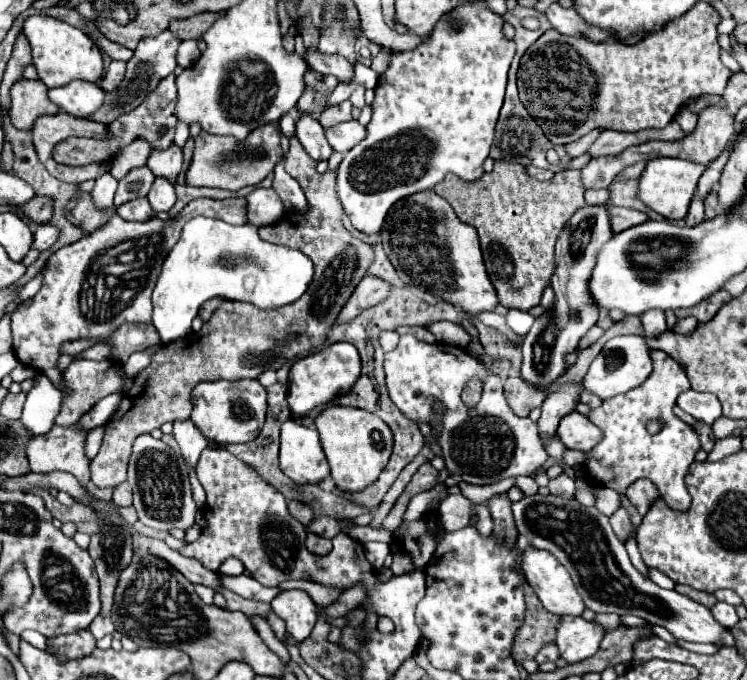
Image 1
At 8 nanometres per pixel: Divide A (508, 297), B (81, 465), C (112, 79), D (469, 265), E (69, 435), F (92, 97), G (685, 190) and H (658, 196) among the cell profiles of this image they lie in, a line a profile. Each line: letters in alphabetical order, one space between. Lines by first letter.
A
B E
C
D
F
G H

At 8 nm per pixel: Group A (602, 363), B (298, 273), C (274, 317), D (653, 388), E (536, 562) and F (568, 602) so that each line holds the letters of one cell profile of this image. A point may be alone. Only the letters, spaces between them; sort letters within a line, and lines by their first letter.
A
B
C
D
E F

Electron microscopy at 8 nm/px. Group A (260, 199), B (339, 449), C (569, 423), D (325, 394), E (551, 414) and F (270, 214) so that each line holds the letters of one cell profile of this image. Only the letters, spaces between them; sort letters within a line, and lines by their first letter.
A F
B
C
D
E

